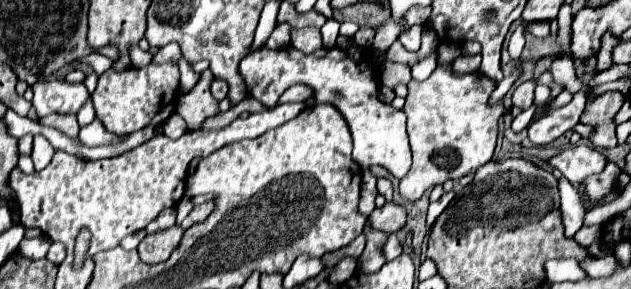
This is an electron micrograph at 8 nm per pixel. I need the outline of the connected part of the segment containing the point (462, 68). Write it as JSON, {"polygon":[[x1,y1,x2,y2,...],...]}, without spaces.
{"polygon":[[460,55,454,59,454,73,474,73,480,67,480,55]]}

